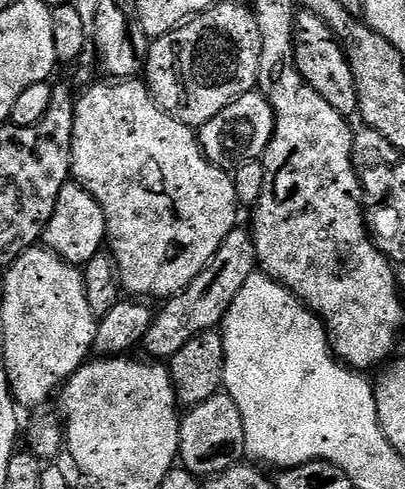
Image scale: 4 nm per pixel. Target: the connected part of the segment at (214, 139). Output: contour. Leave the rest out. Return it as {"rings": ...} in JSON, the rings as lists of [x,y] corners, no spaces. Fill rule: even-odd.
{"rings":[[[257,92],[238,98],[224,112],[212,116],[197,131],[198,145],[202,155],[223,172],[239,170],[244,164],[261,159],[262,153],[268,148],[274,131],[274,109],[270,107],[265,97]]]}

